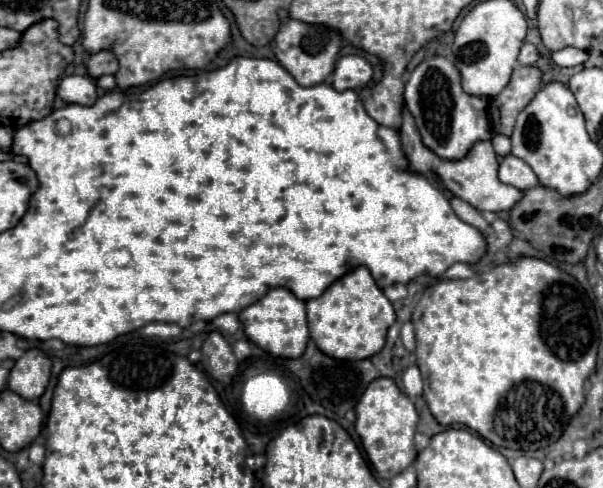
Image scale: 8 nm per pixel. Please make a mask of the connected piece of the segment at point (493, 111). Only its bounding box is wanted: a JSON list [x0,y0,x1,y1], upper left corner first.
[488,66,544,134]

